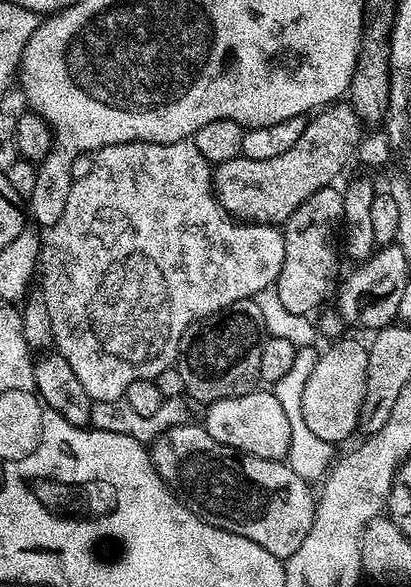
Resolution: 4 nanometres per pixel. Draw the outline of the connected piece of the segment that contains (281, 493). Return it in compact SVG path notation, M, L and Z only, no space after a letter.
M182 423L179 427L170 427L162 431L149 444L150 460L160 473L167 487L196 517L200 517L208 525L216 525L220 529L228 529L240 537L248 537L248 541L256 541L260 549L268 549L272 557L285 560L300 549L304 537L308 537L308 529L312 529L314 520L315 492L310 492L311 484L302 479L286 461L277 459L261 459L232 449L228 445L220 445L216 437L206 432L205 426L193 427L190 423Z

